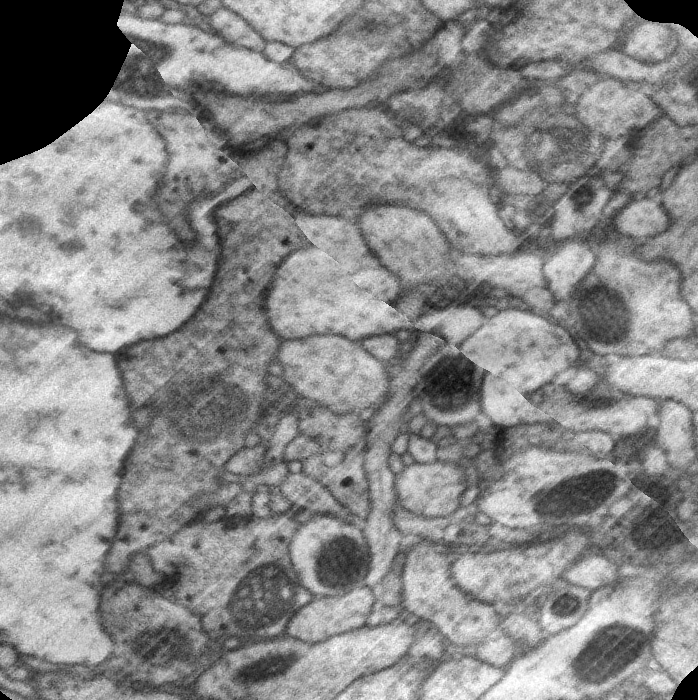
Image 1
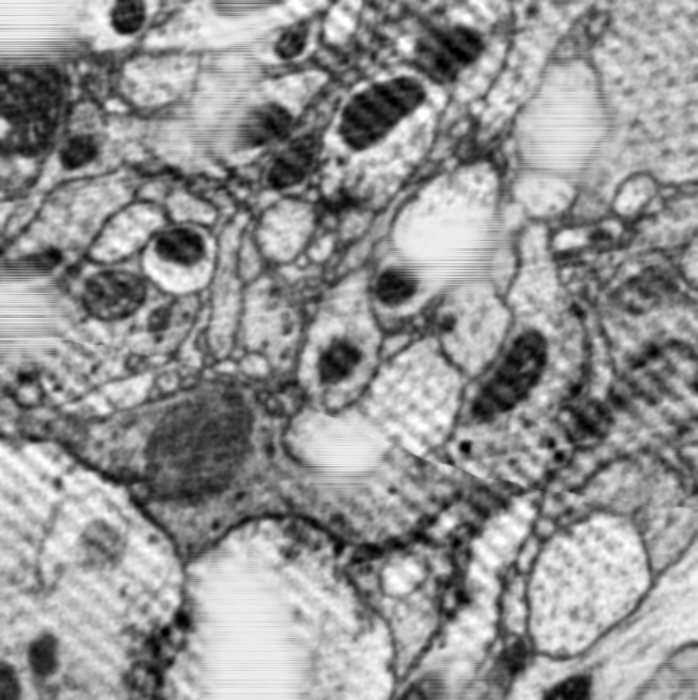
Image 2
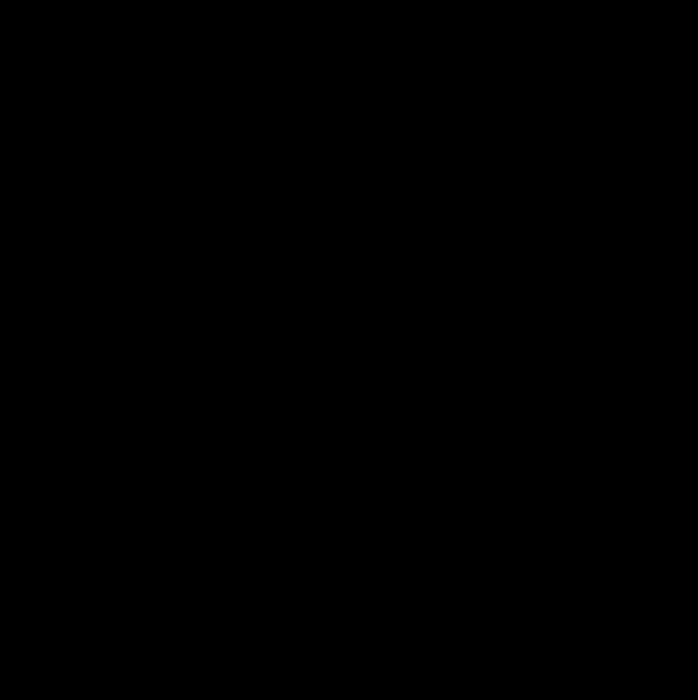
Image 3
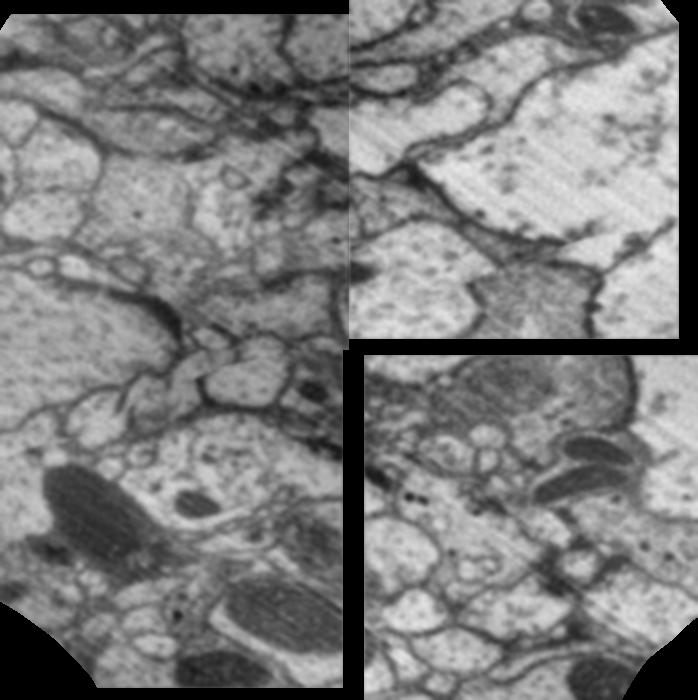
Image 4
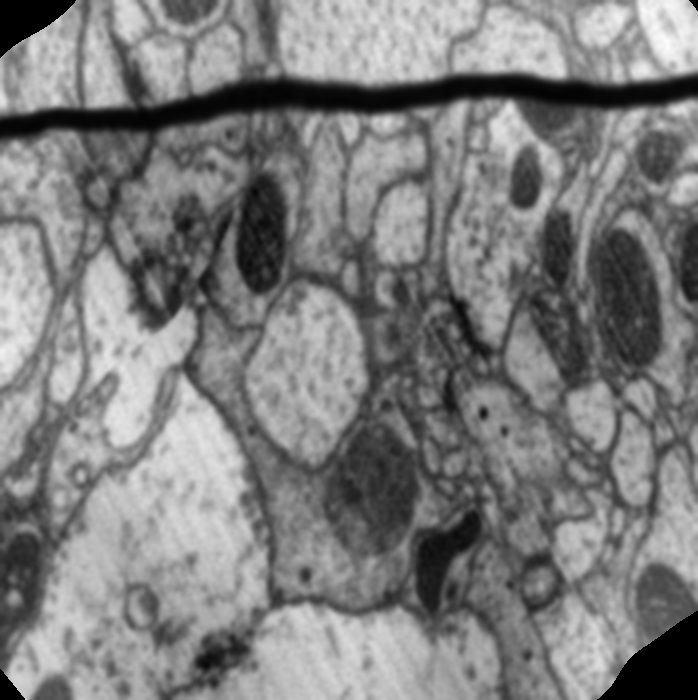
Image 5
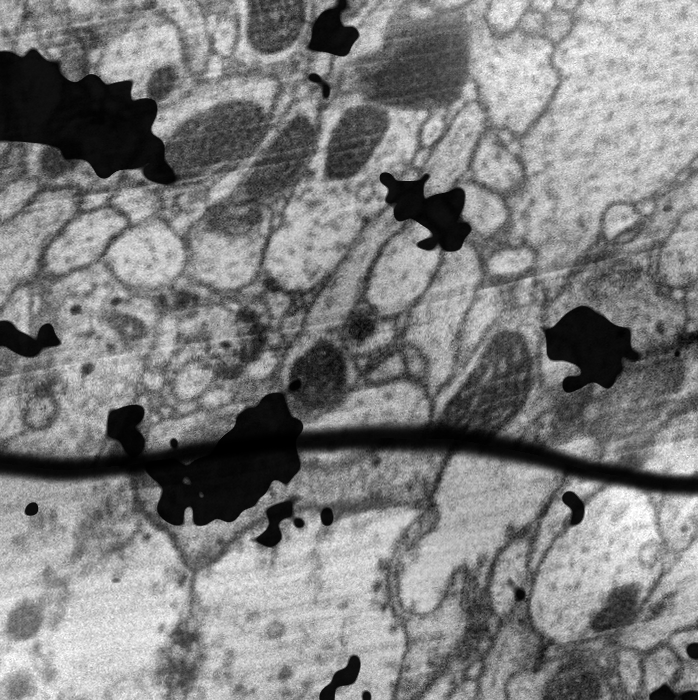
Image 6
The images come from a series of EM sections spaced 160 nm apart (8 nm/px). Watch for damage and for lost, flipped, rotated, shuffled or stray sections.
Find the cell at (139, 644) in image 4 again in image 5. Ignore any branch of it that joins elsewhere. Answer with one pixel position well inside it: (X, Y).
(688, 189)

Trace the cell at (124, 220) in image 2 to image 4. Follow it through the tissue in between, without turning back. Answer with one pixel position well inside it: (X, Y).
(457, 650)

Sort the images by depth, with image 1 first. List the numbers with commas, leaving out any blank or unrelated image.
1, 2, 6, 5, 4

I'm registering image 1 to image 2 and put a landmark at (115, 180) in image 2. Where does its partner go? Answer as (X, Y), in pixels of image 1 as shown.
(355, 667)

